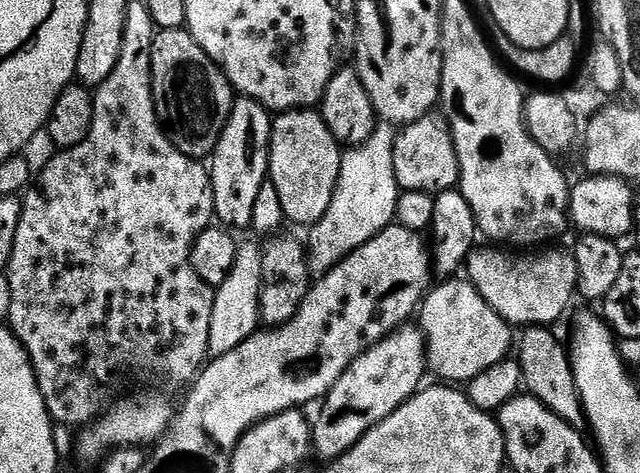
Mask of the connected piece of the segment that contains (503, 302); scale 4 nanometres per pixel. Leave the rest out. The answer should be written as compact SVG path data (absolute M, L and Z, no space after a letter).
M498 245L485 246L475 246L464 264L465 278L480 293L480 297L484 297L484 301L488 301L491 309L511 328L554 325L550 323L556 322L565 313L570 298L576 295L576 276L571 256L546 251L550 249L515 253Z

